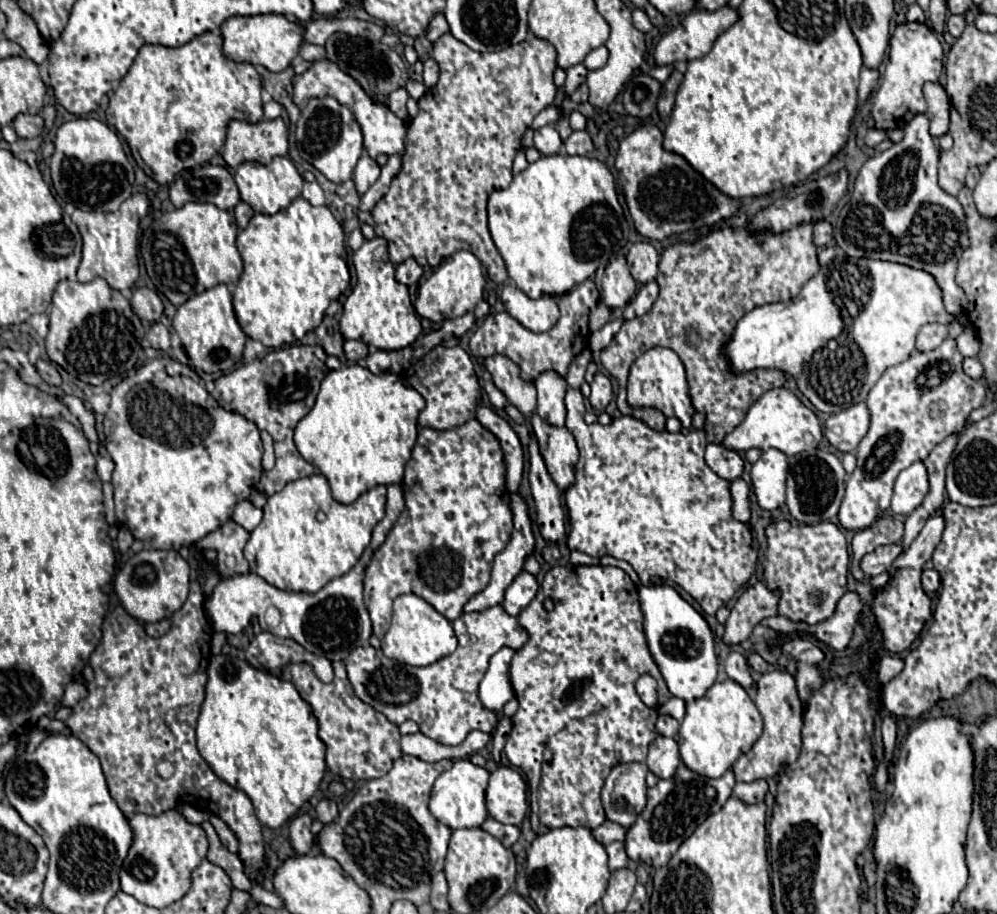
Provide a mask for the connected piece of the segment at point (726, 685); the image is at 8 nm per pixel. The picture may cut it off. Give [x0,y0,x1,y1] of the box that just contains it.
[677,679,763,777]

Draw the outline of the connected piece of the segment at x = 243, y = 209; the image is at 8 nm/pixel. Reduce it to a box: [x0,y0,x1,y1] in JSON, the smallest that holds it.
[235,201,255,229]

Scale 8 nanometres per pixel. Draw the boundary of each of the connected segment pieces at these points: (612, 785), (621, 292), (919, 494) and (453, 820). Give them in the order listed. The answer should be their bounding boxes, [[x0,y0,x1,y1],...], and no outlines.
[[601,763,649,829],[601,257,637,309],[891,461,929,515],[429,759,489,829]]

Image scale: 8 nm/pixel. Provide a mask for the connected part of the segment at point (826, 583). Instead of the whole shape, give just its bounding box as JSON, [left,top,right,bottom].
[763,521,849,623]

